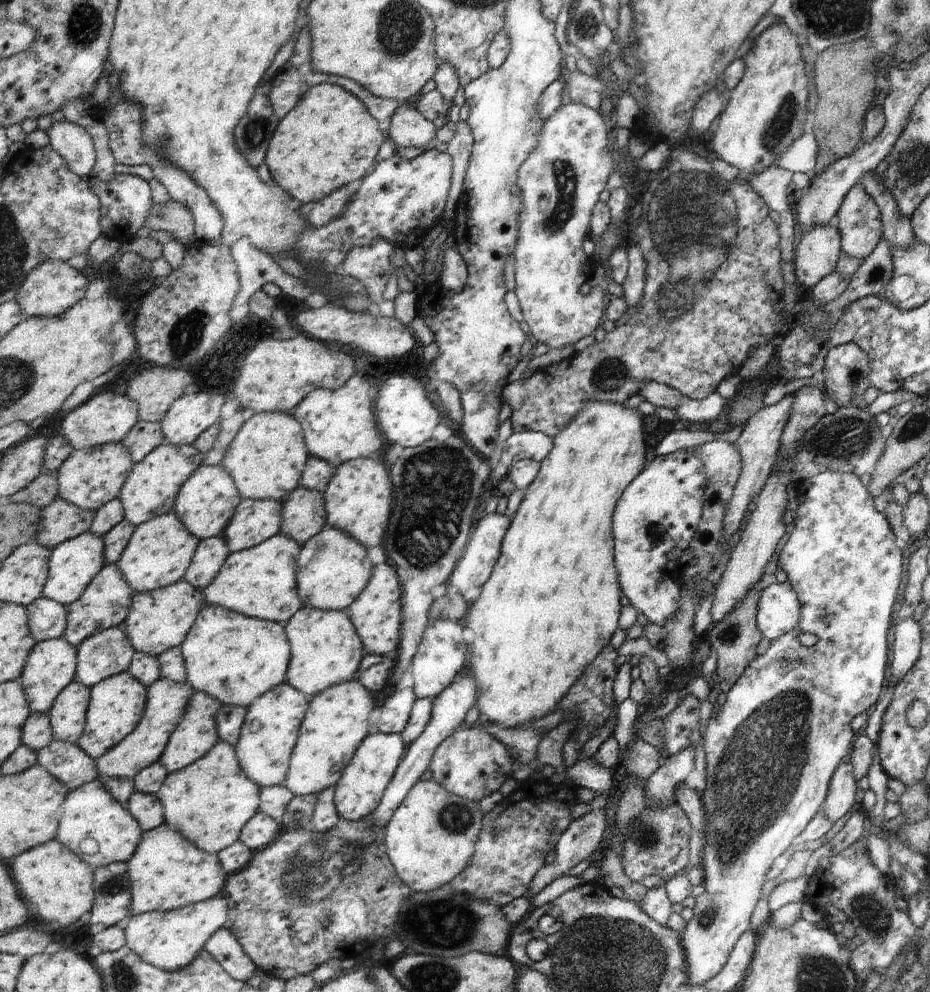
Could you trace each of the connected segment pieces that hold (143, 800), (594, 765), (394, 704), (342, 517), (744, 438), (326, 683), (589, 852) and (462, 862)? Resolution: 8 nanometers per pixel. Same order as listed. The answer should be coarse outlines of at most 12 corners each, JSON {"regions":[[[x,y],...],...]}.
{"regions":[[[136,790],[127,807],[144,831],[166,822],[157,795]],[[593,757],[578,760],[567,769],[575,787],[608,797],[613,786],[610,768]],[[388,694],[369,716],[369,734],[402,734],[418,696]],[[377,456],[345,462],[324,492],[329,526],[369,550],[395,504]],[[791,393],[747,420],[733,448],[741,470],[721,520],[738,535],[773,470]],[[304,606],[285,624],[286,680],[311,699],[357,678],[347,612]],[[607,814],[575,817],[551,864],[537,872],[525,897],[567,877],[601,848]],[[422,778],[383,842],[414,892],[473,860],[485,812]]]}

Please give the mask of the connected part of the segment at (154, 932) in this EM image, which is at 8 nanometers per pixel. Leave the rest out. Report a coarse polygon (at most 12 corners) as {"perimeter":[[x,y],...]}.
{"perimeter":[[225,894],[135,914],[123,928],[141,960],[176,971],[228,927]]}

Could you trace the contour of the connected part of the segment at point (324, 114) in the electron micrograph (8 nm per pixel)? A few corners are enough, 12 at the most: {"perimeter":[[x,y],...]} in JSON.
{"perimeter":[[310,88],[266,163],[302,204],[356,186],[385,142],[364,101]]}

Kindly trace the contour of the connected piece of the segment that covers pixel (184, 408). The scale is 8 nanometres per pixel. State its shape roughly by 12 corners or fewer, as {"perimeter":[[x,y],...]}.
{"perimeter":[[227,396],[176,400],[161,422],[167,442],[211,452]]}

